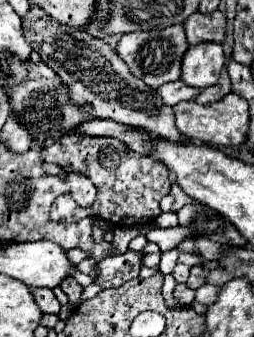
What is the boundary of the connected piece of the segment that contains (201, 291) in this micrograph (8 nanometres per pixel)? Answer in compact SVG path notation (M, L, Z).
M204 283L202 287L198 287L196 289L196 303L202 303L202 305L210 305L210 303L214 303L214 295L218 293L218 287L214 287L214 285L208 285L208 283Z

